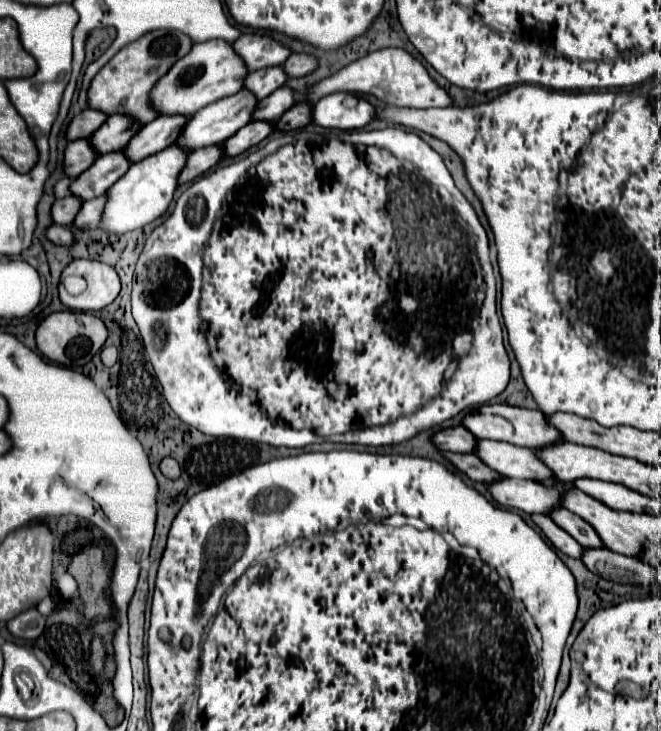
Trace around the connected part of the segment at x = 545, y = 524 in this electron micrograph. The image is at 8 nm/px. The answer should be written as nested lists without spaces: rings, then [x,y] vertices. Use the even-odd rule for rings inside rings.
[[[533,516],[533,522],[543,530],[543,534],[551,540],[551,544],[561,550],[563,554],[571,556],[571,558],[581,558],[583,556],[583,548],[577,544],[577,540],[573,540],[563,528],[559,528],[549,516]]]

